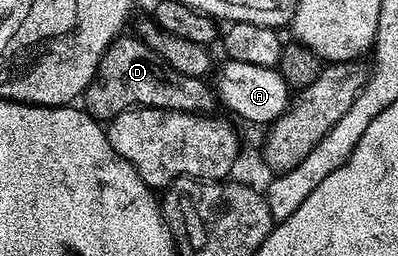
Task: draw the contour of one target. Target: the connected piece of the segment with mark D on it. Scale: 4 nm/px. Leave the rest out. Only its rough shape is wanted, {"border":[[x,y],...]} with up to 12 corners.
{"border":[[135,35],[102,54],[82,104],[101,122],[131,108],[212,114],[207,79],[178,74]]}

